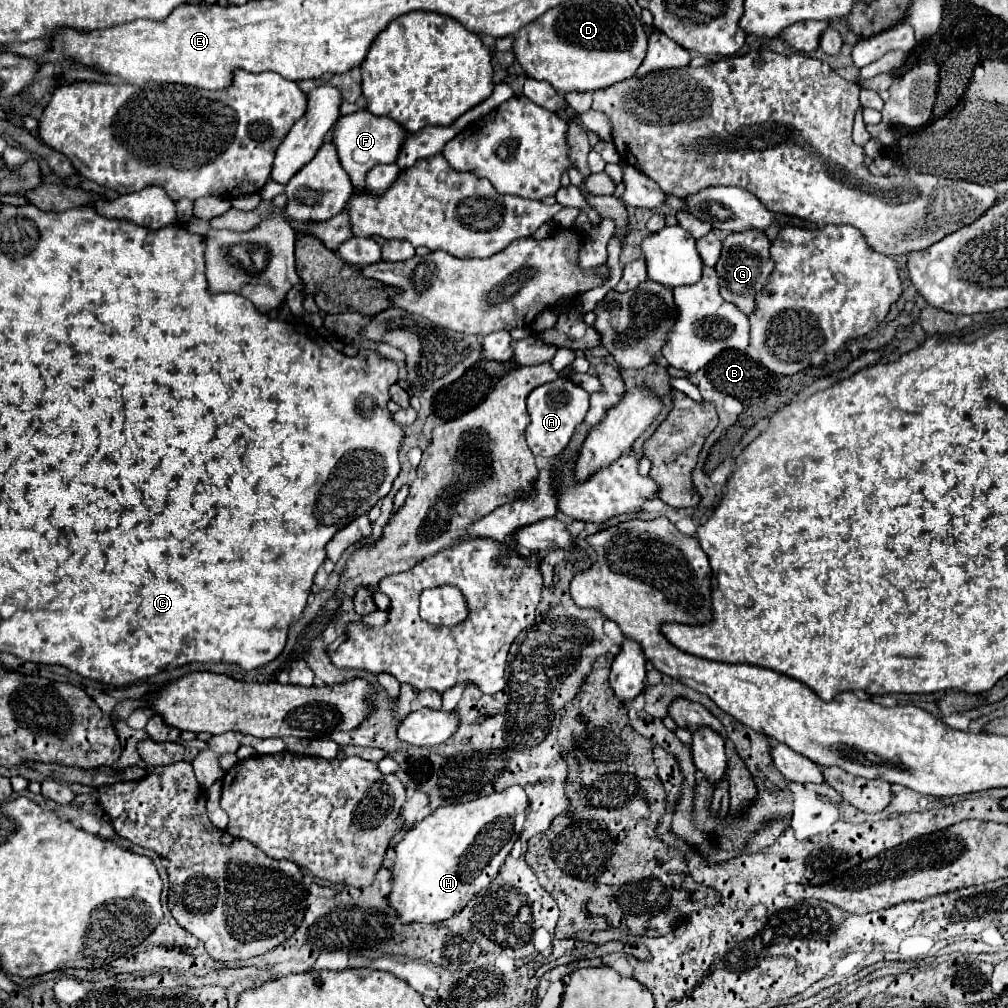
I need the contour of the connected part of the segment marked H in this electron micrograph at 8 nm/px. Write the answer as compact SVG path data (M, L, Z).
M511 786L509 790L481 796L471 802L447 804L443 808L437 808L433 814L429 814L421 822L417 822L405 834L405 838L395 846L397 858L391 868L393 890L389 894L389 900L391 900L391 906L397 910L401 922L429 924L429 922L441 922L459 914L459 910L465 908L465 904L497 876L501 864L505 862L513 844L521 836L527 806L529 806L529 800L525 790L521 786Z

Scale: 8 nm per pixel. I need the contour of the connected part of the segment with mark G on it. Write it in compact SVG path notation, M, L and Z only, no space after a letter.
M747 230L747 232L729 234L723 242L723 252L721 252L721 258L715 266L717 276L719 276L721 298L735 304L747 316L753 314L755 296L757 296L757 292L761 292L761 288L765 286L765 282L773 270L773 260L769 258L769 246L771 244L761 230Z

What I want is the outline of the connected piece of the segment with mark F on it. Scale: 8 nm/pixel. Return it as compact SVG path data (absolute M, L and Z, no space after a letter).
M359 110L355 114L341 116L337 120L335 132L333 132L333 142L337 146L339 160L341 160L345 172L349 174L349 178L353 182L355 194L365 192L365 178L367 178L367 172L373 166L377 166L377 164L395 164L397 162L397 154L401 152L401 146L403 146L405 138L407 138L407 132L403 130L403 126L399 126L391 118L375 116L367 110Z

